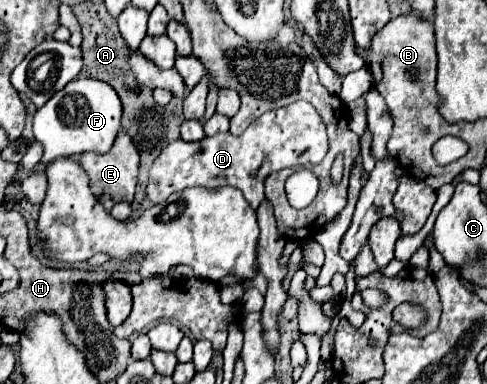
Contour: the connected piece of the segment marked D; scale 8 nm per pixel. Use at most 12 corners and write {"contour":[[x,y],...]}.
{"contour":[[310,102],[240,136],[170,142],[154,204],[190,186],[236,186],[258,208],[270,172],[318,164],[328,136]]}

